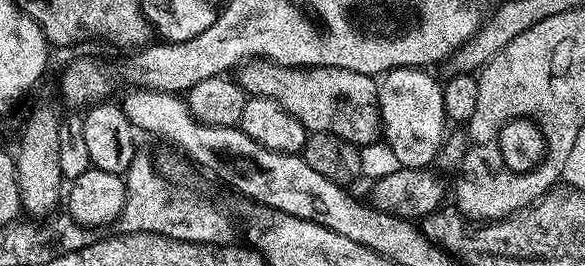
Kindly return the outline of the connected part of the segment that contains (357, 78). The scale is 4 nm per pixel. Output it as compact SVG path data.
M252 61L241 68L240 84L247 96L268 97L276 101L296 121L306 126L307 132L323 131L336 137L344 137L344 141L359 145L375 142L380 135L380 108L378 106L378 83L375 76L364 73L352 73L352 69L336 69L335 67L281 67L275 63Z

